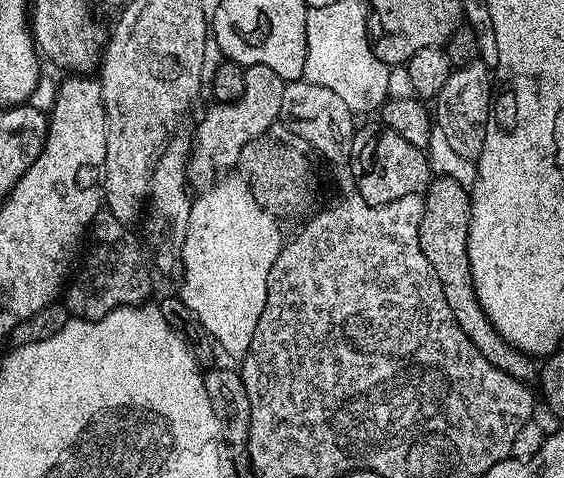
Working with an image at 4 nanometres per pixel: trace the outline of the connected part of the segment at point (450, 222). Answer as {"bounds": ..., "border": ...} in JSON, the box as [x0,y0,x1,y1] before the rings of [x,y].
{"bounds":[418,175,536,381],"border":[[[435,175],[433,179],[431,179],[430,183],[426,185],[424,193],[426,209],[422,215],[420,230],[418,231],[420,250],[424,250],[424,258],[428,258],[428,266],[432,266],[436,278],[440,278],[440,290],[444,290],[444,298],[448,302],[448,310],[452,310],[452,318],[456,318],[460,330],[464,330],[464,334],[468,334],[468,338],[474,343],[476,350],[480,350],[480,354],[484,354],[484,358],[488,358],[488,362],[492,362],[494,366],[500,370],[504,370],[506,374],[512,374],[512,378],[529,381],[531,379],[530,375],[532,375],[533,372],[535,375],[536,372],[535,361],[527,356],[525,352],[521,352],[519,348],[513,348],[513,346],[501,336],[496,330],[496,326],[492,326],[488,314],[484,314],[484,310],[476,298],[476,286],[472,282],[472,270],[468,262],[470,198],[471,193],[463,184],[456,182],[456,178]]]}

